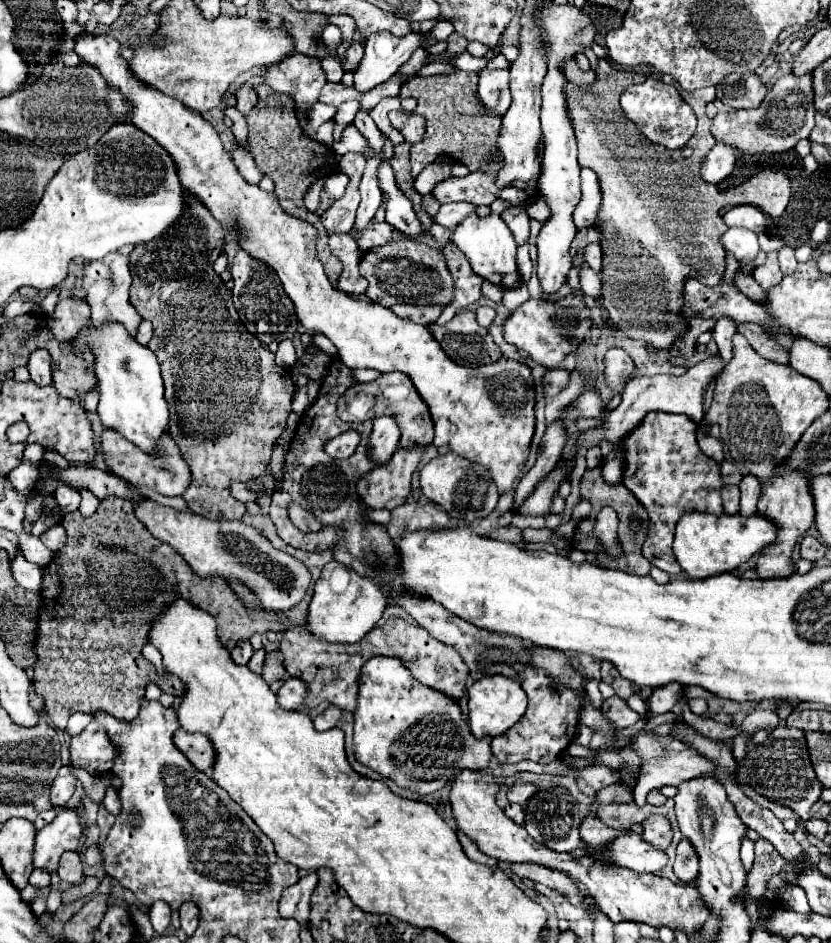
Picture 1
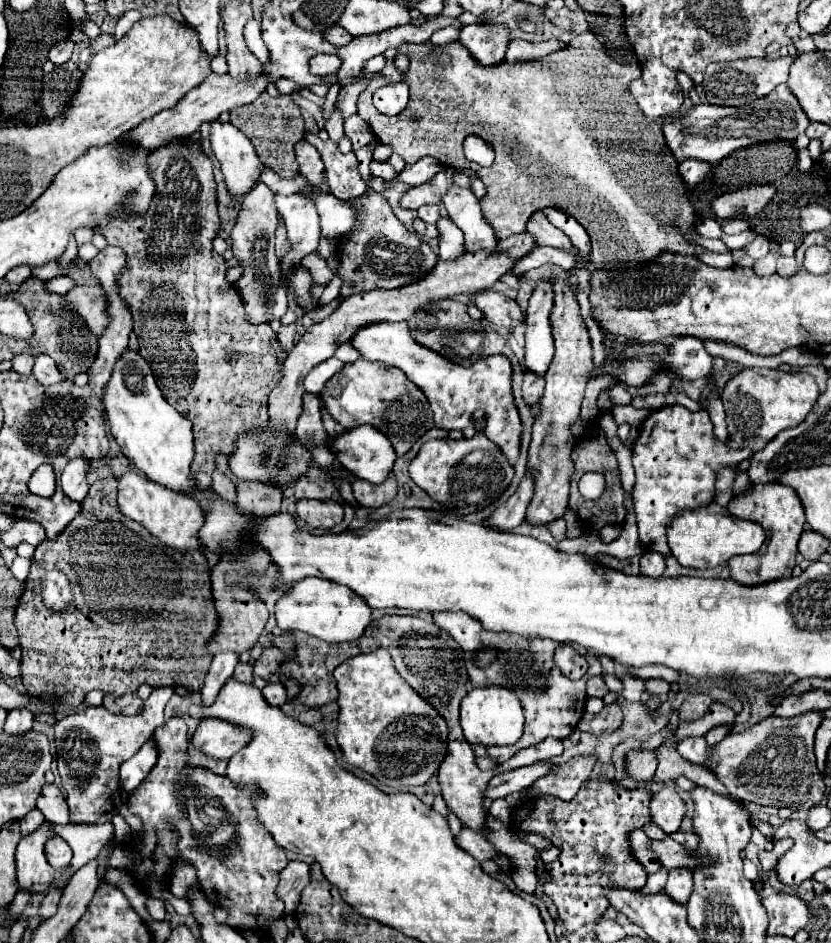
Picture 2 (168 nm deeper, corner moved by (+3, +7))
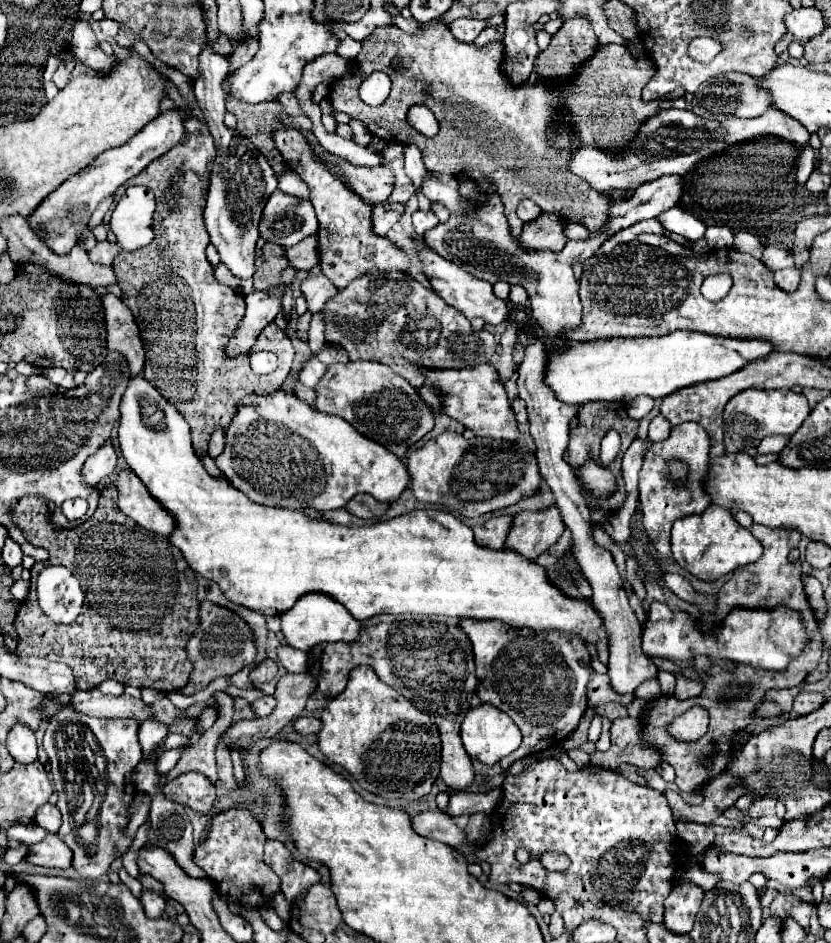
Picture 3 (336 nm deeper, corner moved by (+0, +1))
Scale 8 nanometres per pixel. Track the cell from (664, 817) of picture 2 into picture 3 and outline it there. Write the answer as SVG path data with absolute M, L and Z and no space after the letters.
M728 772L718 774L716 778L706 782L704 788L704 802L694 806L684 802L684 798L678 792L664 792L668 806L674 814L674 818L688 820L688 822L698 822L698 824L710 824L718 818L722 810L728 810L734 806L734 802L744 794L744 788L740 780L734 776L728 776Z

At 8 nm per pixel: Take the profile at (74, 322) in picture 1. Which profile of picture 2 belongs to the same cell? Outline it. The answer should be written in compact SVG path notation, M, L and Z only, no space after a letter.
M75 286L67 292L67 304L75 310L97 336L103 334L109 322L107 298L103 296L103 286Z

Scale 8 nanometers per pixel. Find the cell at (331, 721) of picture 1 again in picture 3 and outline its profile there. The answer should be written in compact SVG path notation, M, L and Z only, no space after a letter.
M302 716L294 722L294 730L298 734L318 734L320 732L320 720L314 716Z

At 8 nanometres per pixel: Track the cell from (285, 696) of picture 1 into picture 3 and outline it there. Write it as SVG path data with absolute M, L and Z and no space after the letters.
M262 696L252 706L254 706L256 716L268 716L274 710L274 706L276 706L276 698L274 696Z

